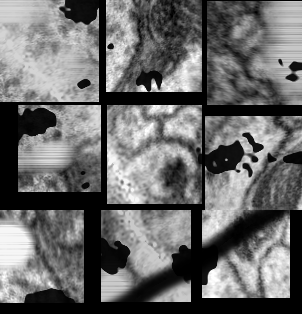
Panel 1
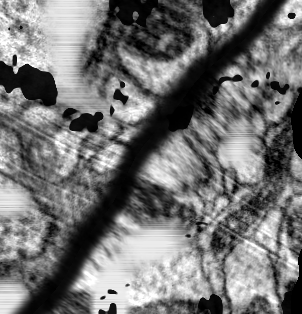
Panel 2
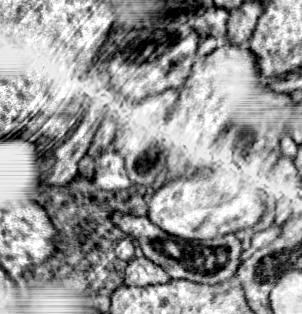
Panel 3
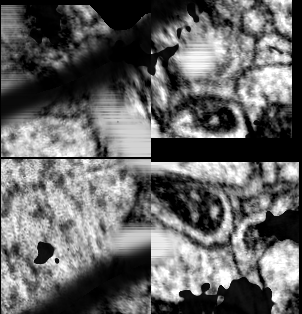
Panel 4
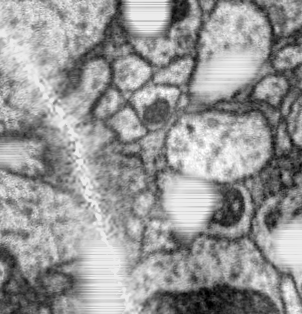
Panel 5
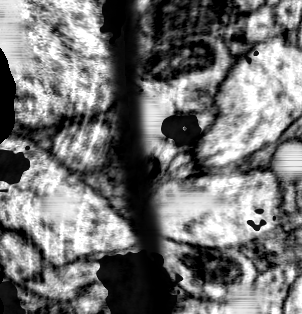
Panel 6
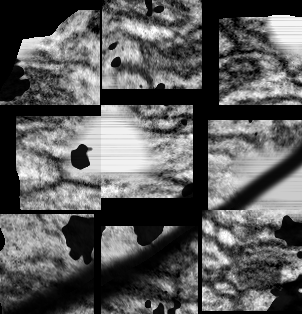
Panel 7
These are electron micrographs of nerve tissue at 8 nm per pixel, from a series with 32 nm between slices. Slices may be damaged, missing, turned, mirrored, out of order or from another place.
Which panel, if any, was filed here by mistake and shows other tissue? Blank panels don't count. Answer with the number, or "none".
7

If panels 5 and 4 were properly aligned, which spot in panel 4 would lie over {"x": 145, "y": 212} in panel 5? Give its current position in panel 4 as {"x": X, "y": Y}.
{"x": 258, "y": 27}

